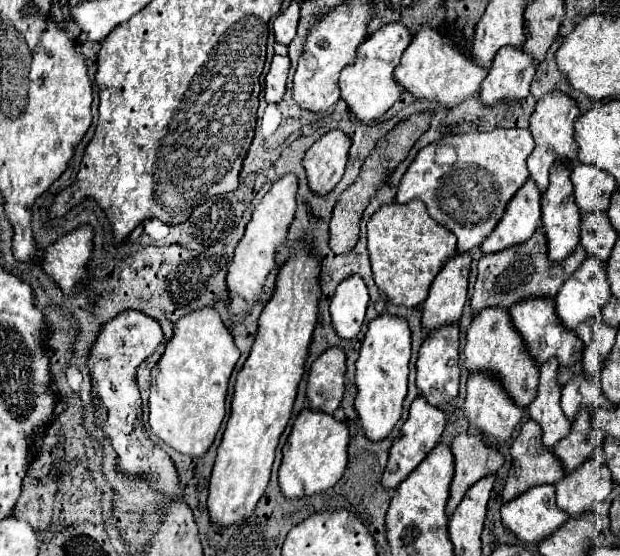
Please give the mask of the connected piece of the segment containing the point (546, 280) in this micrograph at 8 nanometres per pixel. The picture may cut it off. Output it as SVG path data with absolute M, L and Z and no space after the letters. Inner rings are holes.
M540 225L536 229L534 237L530 237L528 241L512 245L498 253L482 255L482 259L478 263L478 279L476 279L474 293L472 293L472 311L478 313L480 309L494 307L494 305L510 309L520 299L534 297L534 295L556 297L556 293L562 287L562 283L566 281L566 277L570 277L570 273L574 273L574 269L582 263L584 257L586 257L586 249L582 245L578 245L562 263L552 263L548 259L546 233ZM562 271L564 271L564 277L562 277Z

